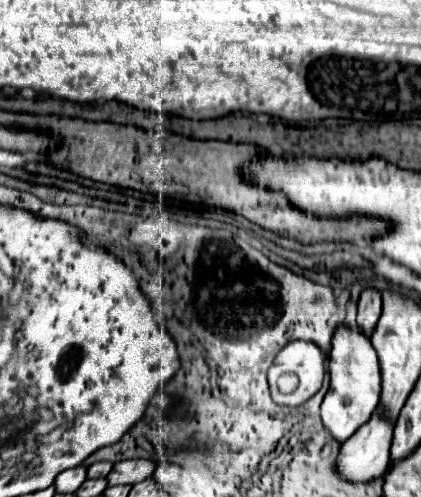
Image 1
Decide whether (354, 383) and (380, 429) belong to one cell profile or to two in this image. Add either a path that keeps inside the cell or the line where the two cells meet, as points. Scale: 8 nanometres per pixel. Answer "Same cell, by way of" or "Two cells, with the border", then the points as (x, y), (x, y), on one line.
Two cells, with the border (341, 443), (346, 442), (366, 422), (369, 422), (372, 414), (377, 409)

